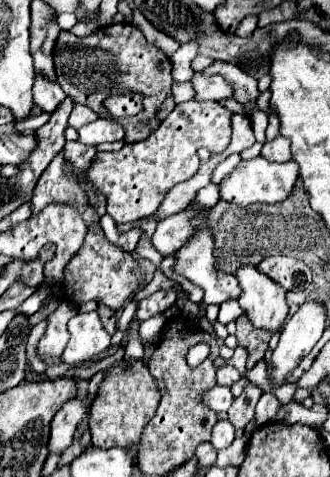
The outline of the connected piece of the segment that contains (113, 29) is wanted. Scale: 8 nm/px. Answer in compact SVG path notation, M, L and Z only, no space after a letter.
M110 24L84 38L78 38L64 30L54 44L54 66L56 80L66 96L70 96L74 102L84 102L90 108L92 102L104 102L108 94L120 90L140 90L144 94L144 110L132 118L118 120L126 132L126 142L140 142L148 138L156 130L156 122L160 124L158 108L170 96L172 66L162 50L146 42L140 28L132 24Z

